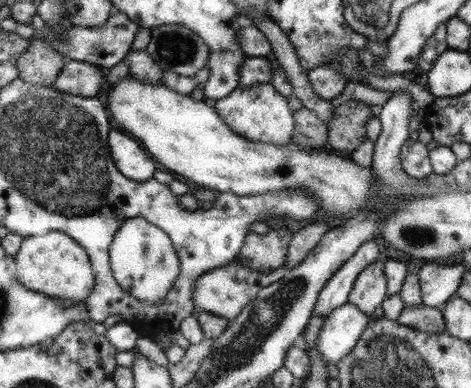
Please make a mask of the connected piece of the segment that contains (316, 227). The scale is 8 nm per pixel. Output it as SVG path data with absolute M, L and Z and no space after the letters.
M309 223L298 229L292 235L291 243L288 245L287 263L283 264L286 270L294 268L306 253L314 248L314 245L320 240L320 237L330 228L336 226L334 223Z

